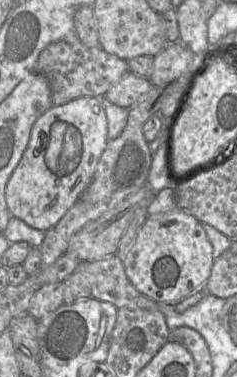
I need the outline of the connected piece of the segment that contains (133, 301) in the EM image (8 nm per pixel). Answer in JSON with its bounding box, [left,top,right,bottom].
[75,254,206,317]

